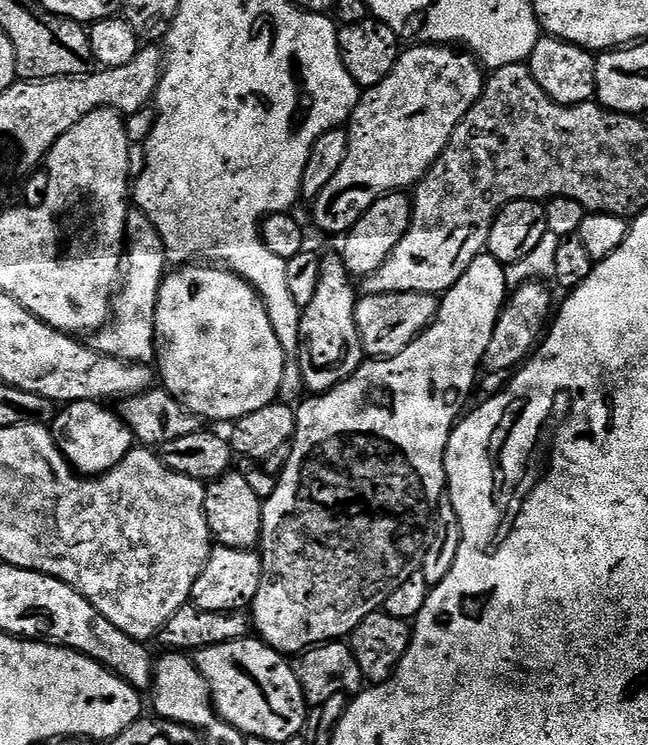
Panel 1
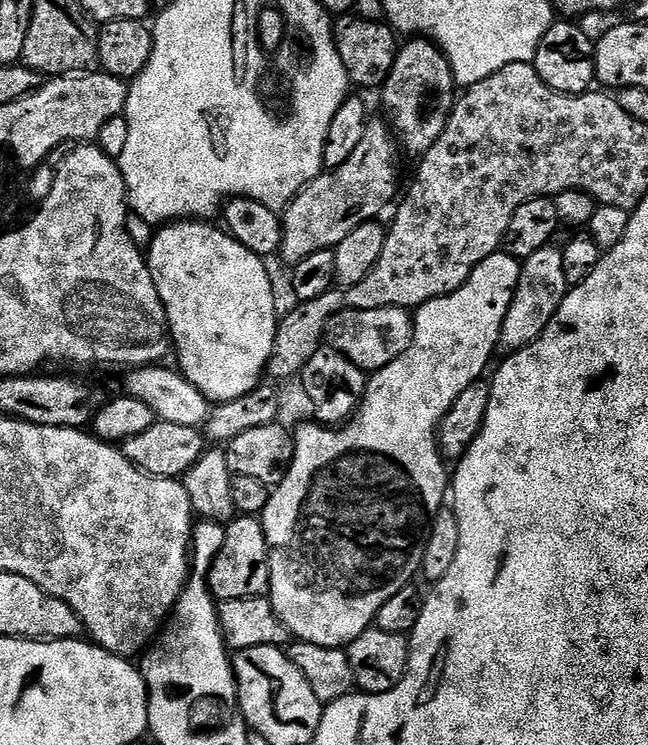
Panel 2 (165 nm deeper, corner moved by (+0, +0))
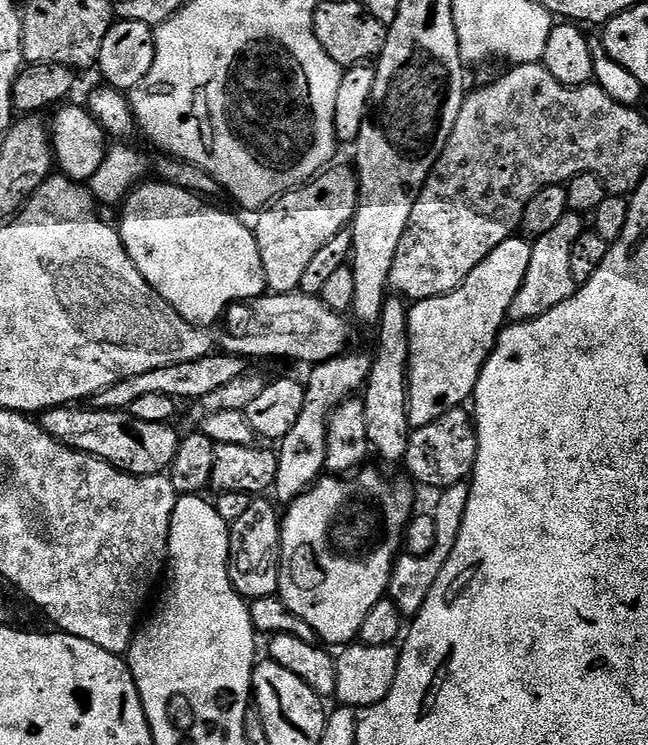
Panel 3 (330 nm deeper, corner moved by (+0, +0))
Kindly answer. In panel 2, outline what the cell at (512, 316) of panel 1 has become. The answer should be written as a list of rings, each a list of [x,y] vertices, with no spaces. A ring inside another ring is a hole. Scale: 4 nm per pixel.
[[[549,246],[527,256],[520,265],[518,286],[512,292],[510,310],[506,310],[506,318],[502,322],[499,351],[511,354],[519,348],[533,344],[542,334],[542,330],[546,330],[569,291],[564,254],[559,247]]]

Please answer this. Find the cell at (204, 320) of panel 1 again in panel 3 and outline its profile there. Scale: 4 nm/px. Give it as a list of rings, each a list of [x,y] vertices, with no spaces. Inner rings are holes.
[[[155,182],[141,183],[132,189],[122,205],[124,213],[120,216],[118,231],[134,266],[150,282],[150,286],[186,322],[197,326],[212,326],[227,313],[233,304],[247,302],[265,295],[264,267],[262,254],[258,250],[255,231],[248,228],[232,212],[215,208],[215,203],[201,198],[195,192],[187,192],[173,184]]]

